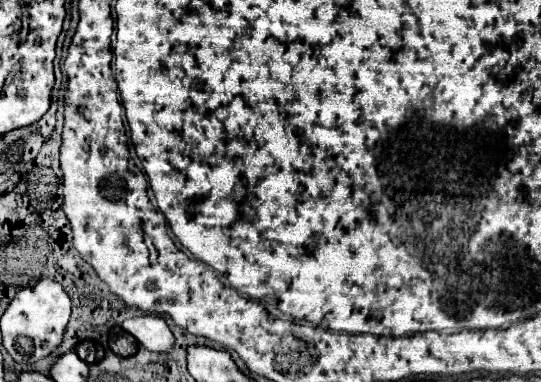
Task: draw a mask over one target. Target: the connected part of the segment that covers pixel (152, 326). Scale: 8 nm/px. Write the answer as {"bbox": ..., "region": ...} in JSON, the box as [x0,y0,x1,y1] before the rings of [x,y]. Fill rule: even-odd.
{"bbox":[122,316,174,352],"region":[[[140,316],[124,320],[122,328],[152,352],[168,352],[174,346],[174,334],[160,316]]]}

